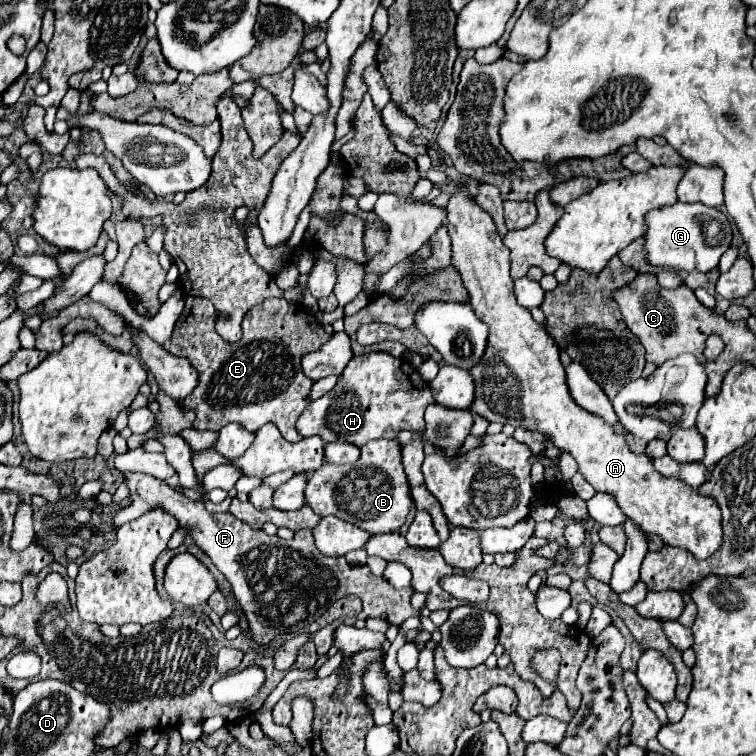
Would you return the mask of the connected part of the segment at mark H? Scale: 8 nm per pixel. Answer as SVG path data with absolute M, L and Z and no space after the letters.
M388 352L354 356L334 390L310 402L298 418L302 436L322 436L326 442L348 442L362 448L376 438L396 438L404 430L422 430L424 410L434 402L430 386L412 364Z

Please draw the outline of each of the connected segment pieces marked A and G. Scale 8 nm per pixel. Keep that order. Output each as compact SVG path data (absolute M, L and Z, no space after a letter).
M466 192L454 194L446 208L448 208L446 228L452 238L452 266L462 276L462 282L470 294L470 304L472 308L476 308L476 316L490 328L484 356L470 370L470 374L474 376L474 386L476 386L476 396L474 396L476 400L472 402L470 410L484 416L490 422L502 422L502 424L508 422L514 426L520 424L528 430L534 428L542 434L548 434L554 440L556 448L566 450L574 456L574 460L578 462L578 472L596 490L612 492L616 496L616 502L622 508L622 512L630 520L634 520L644 532L658 534L664 540L664 544L684 548L692 552L698 560L712 556L722 546L722 538L724 538L722 512L718 508L718 502L712 500L710 496L698 494L698 490L694 488L686 488L684 484L678 484L678 480L670 480L658 474L648 454L634 454L622 434L618 434L602 418L584 412L574 402L566 386L564 366L560 364L560 348L554 344L552 336L548 336L544 326L534 322L532 314L516 302L516 296L512 292L508 248L502 244L502 238L498 236L490 214L486 214Z
M676 202L674 206L650 210L646 214L646 226L644 248L648 252L648 262L674 272L710 272L718 266L720 256L732 240L728 218L718 208L700 202Z

